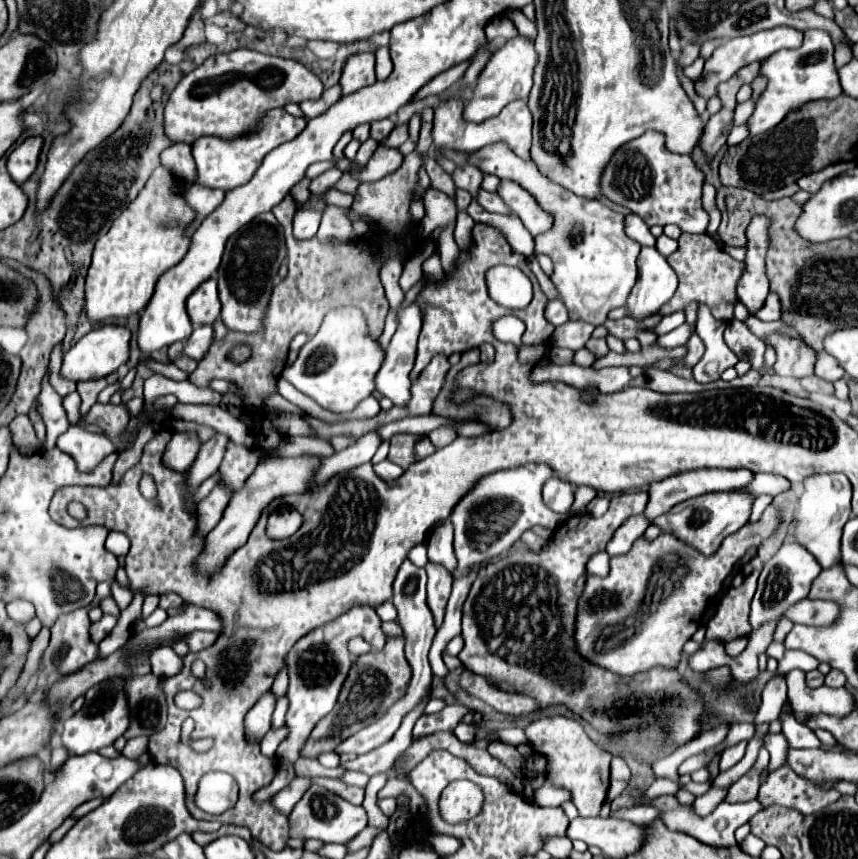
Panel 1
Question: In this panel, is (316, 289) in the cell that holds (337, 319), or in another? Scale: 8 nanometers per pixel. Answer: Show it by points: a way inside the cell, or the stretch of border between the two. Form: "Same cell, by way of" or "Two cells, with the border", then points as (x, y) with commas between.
Two cells, with the border (309, 337), (315, 336), (318, 333), (328, 312), (341, 307), (356, 307), (363, 312), (365, 325), (367, 325), (370, 336), (377, 340)

